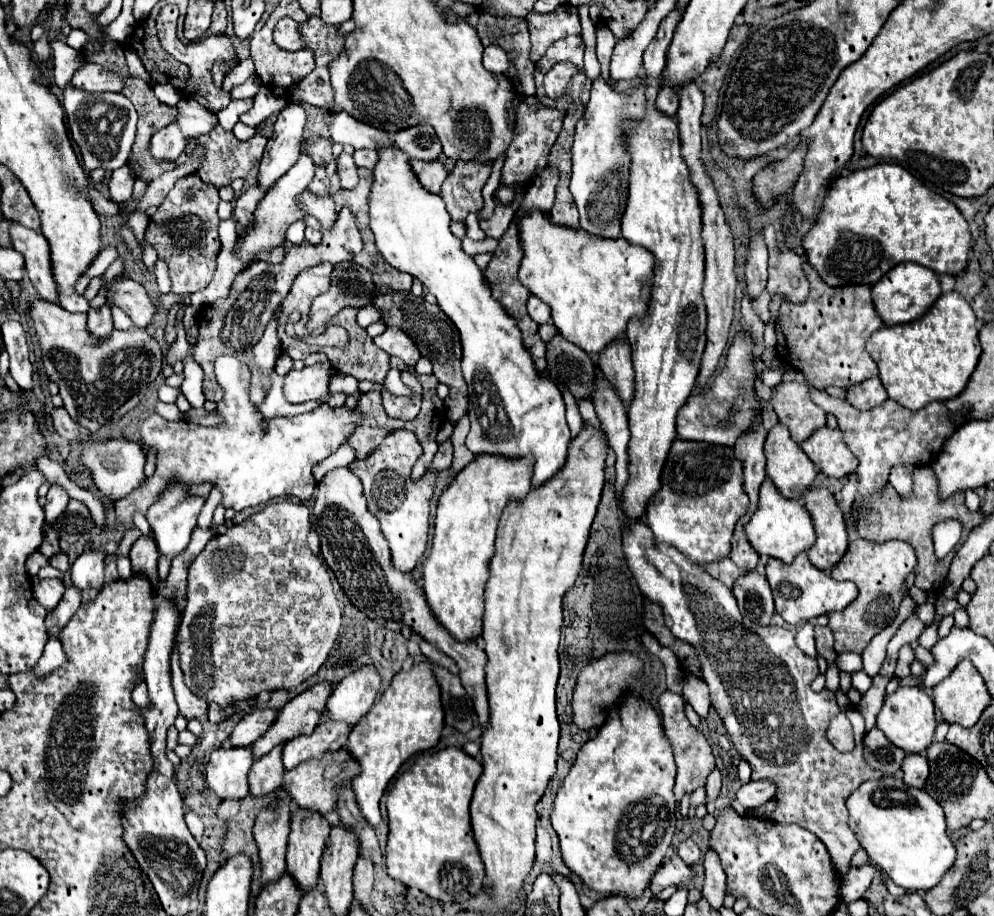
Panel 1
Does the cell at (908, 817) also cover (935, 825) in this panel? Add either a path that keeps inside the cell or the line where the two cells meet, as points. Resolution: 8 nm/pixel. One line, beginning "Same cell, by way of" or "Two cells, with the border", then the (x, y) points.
Same cell, by way of (921, 827)

